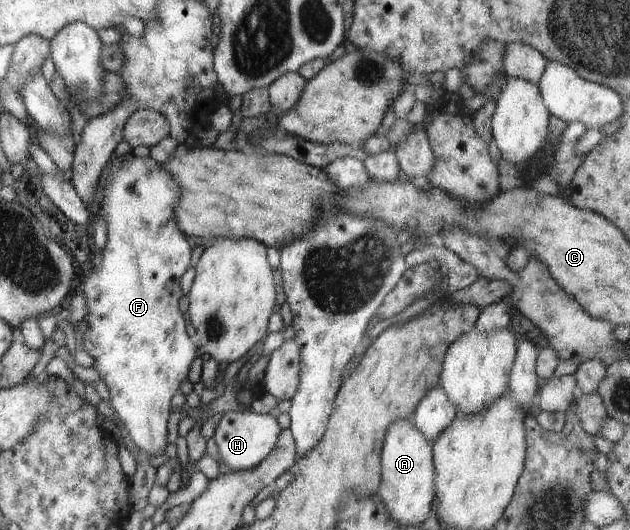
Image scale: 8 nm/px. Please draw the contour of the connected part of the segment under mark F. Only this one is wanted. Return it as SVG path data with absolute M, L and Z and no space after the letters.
M133 156L127 161L121 161L121 157L111 162L111 167L107 169L107 178L103 189L103 198L100 203L101 215L107 221L107 245L103 251L103 259L98 267L94 267L93 271L86 275L81 288L78 291L83 292L86 305L89 312L85 315L84 320L88 323L87 329L82 336L84 350L87 351L90 357L93 357L93 369L99 373L101 380L105 382L109 391L109 403L117 413L120 420L120 425L124 429L124 434L129 439L129 442L136 448L145 451L148 455L161 455L165 452L167 447L167 420L170 413L173 411L171 407L171 399L177 393L181 384L188 380L189 371L193 360L199 355L196 339L193 337L190 324L187 316L179 310L179 299L181 287L179 287L179 279L185 273L187 267L190 266L191 251L193 248L189 245L189 239L184 233L179 231L177 223L175 223L174 211L175 207L179 205L179 183L161 167L161 164L151 156L137 157Z

